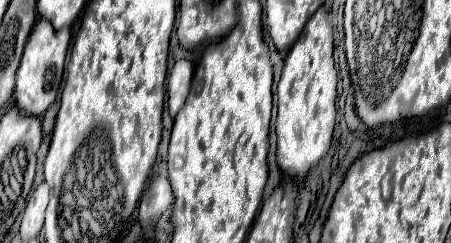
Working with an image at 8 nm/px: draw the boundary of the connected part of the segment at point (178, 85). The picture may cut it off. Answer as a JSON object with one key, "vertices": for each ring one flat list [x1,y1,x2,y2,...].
{"vertices":[[180,59,174,63,170,75,168,75,168,111,170,117,176,117,182,103,186,101,186,95,190,91,194,65,186,59]]}

